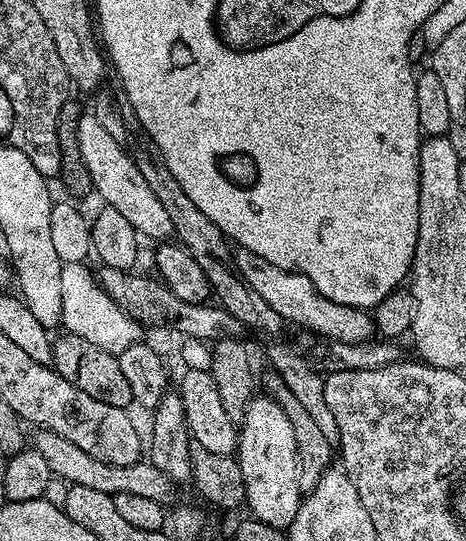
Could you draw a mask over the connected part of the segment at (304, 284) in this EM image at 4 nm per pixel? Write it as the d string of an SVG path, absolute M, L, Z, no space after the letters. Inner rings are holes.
M241 248L235 251L232 254L234 267L240 272L248 288L253 288L263 298L264 304L268 304L268 308L278 313L279 319L287 318L298 326L307 326L308 329L315 330L318 336L331 342L356 345L371 341L375 333L374 319L365 309L341 306L328 300L314 287L312 280L308 280L308 276L295 274L292 270L276 268L268 264L264 256L256 256L256 252L248 252Z

